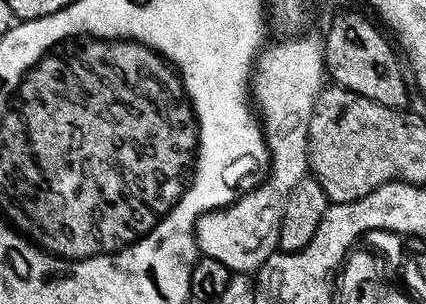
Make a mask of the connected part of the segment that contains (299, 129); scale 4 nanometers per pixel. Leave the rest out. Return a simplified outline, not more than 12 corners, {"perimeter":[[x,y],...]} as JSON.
{"perimeter":[[319,33],[256,59],[268,182],[196,219],[196,244],[233,272],[277,253],[284,201],[309,173],[326,85]]}

